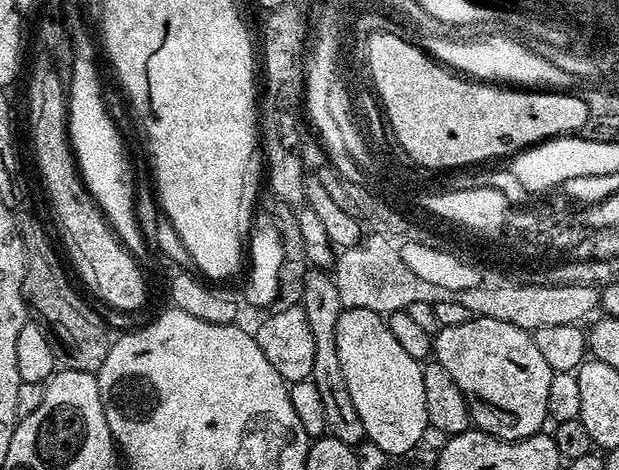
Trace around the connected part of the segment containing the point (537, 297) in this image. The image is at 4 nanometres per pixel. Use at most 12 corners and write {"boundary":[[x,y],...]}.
{"boundary":[[595,286],[462,288],[448,301],[526,331],[580,324]]}

